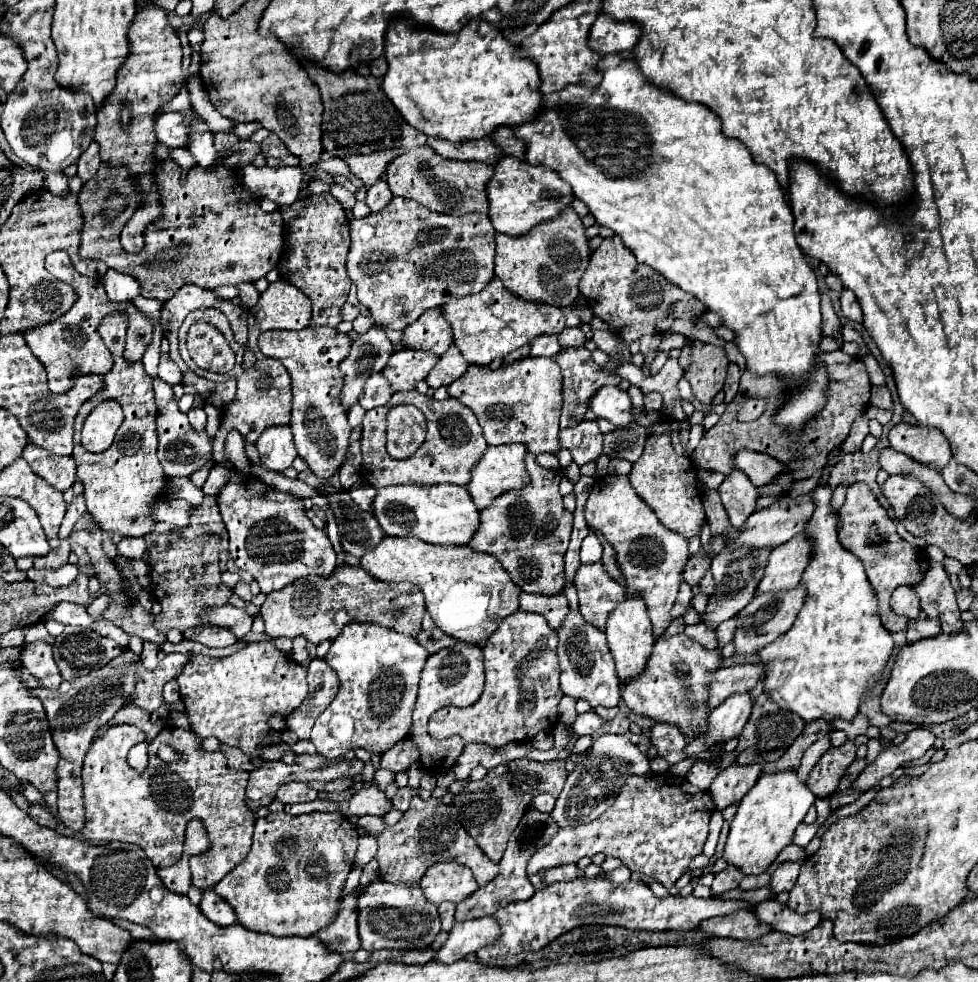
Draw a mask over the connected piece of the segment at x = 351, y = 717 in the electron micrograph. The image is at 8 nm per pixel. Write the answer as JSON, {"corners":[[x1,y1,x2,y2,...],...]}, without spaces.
{"corners":[[354,621,346,625,322,659,336,671,340,691,312,727,310,741,316,751,326,759,338,759,356,747,384,753,406,737,406,729,412,727,418,679,426,659,428,651,412,635,376,623]]}

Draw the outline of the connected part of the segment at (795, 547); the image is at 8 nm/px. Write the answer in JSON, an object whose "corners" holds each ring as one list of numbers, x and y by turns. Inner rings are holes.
{"corners":[[804,535,792,537,788,543,782,543,768,557,764,567,764,577,756,587,756,595,780,593,794,589,802,577,802,569,810,557,810,543]]}

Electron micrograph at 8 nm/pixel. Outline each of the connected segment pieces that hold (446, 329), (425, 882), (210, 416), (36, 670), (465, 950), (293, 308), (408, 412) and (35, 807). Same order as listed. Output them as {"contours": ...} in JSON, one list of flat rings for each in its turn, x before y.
{"contours":[[[428,309,402,331,402,345,408,349,442,355,452,343,452,329,440,309]],[[434,863,420,879,420,889,430,903,440,905,444,901,458,903,466,899,470,893,474,893,474,889,478,889,478,883,466,865]],[[207,403,204,406,204,410,207,415,206,431,212,438,214,438,221,425,220,412,210,403]],[[34,641,26,645,22,663,42,683,42,687,56,689,60,685,62,677,52,659,52,645,48,645,46,641]],[[494,917,456,921,448,931,446,943,434,953,434,961,442,961,446,965,464,959,470,953,476,953,484,945,492,945,500,935,498,923]],[[278,279,270,283,248,315,248,345,258,345,258,335,268,330,299,331,310,325,310,299,294,285]],[[398,405,388,411,386,417,386,447,390,457,402,459,414,453,426,437,426,421,420,409,414,405]],[[32,803,30,807,28,807,28,815,38,823,38,825,44,825,44,827,56,827,56,817,44,807,44,805,40,805,40,803]]]}

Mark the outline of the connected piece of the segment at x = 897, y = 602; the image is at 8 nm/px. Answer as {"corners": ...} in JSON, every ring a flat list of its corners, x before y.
{"corners":[[900,585,890,599,890,607,898,611,900,615,906,615,908,619,915,619,920,613,920,601,916,591,910,585]]}

